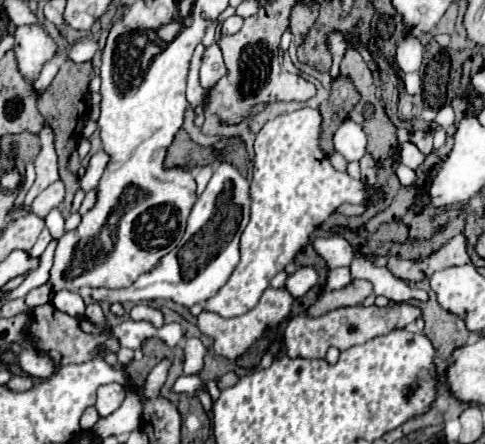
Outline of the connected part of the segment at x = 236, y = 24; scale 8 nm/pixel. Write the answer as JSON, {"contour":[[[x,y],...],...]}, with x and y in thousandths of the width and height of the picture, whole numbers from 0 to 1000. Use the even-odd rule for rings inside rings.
{"contour":[[[474,36],[470,45],[462,45],[462,54],[458,54],[458,81],[466,81],[466,77],[487,77],[495,63],[499,63],[499,41],[495,36]]]}

